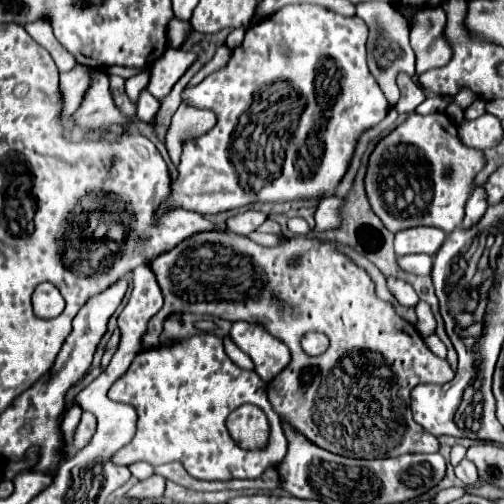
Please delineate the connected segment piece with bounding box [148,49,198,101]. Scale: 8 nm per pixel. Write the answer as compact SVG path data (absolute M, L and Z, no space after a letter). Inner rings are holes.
M166 49L160 59L154 61L152 73L150 73L150 83L148 91L162 101L174 87L174 83L184 75L184 71L196 61L194 51L184 51L184 49ZM184 63L184 65L178 65ZM178 69L178 71L176 71Z

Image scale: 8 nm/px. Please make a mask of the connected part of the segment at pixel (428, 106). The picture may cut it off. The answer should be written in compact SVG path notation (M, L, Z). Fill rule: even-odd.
M436 95L427 98L417 108L416 112L422 115L427 115L434 112L444 112L447 106L454 101L454 97Z

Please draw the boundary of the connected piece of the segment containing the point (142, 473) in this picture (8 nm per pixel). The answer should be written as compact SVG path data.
M137 462L128 467L132 476L139 480L147 479L154 474L153 467L146 462Z

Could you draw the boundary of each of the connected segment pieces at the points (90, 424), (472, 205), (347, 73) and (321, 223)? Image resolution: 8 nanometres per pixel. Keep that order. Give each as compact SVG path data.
M82 413L82 419L80 419L80 425L76 429L76 435L74 435L74 447L81 449L88 444L90 437L94 435L96 431L96 417L92 413Z
M478 187L472 191L468 203L466 203L466 217L462 221L462 227L472 227L476 221L480 221L480 217L484 215L488 207L488 201L486 201L486 189L484 187Z
M312 4L286 5L250 27L242 49L234 49L224 69L182 93L182 99L188 103L212 109L218 123L206 135L184 141L178 177L172 181L170 195L158 207L156 217L162 217L170 209L214 215L246 207L254 201L286 203L334 195L334 189L348 171L358 139L376 127L390 109L390 103L368 71L368 33L359 17L344 17Z
M328 197L322 199L316 207L316 229L318 231L330 231L342 225L342 211L344 207L344 199L342 197Z

